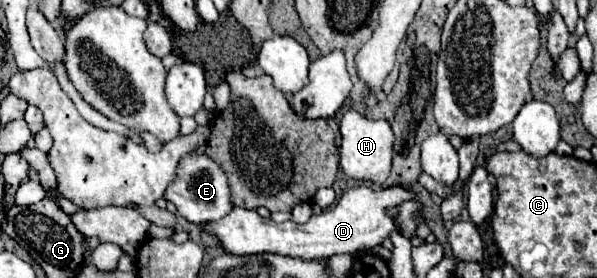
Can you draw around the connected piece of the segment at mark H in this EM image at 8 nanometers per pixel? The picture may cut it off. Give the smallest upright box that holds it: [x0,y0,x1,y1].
[339,110,394,186]

